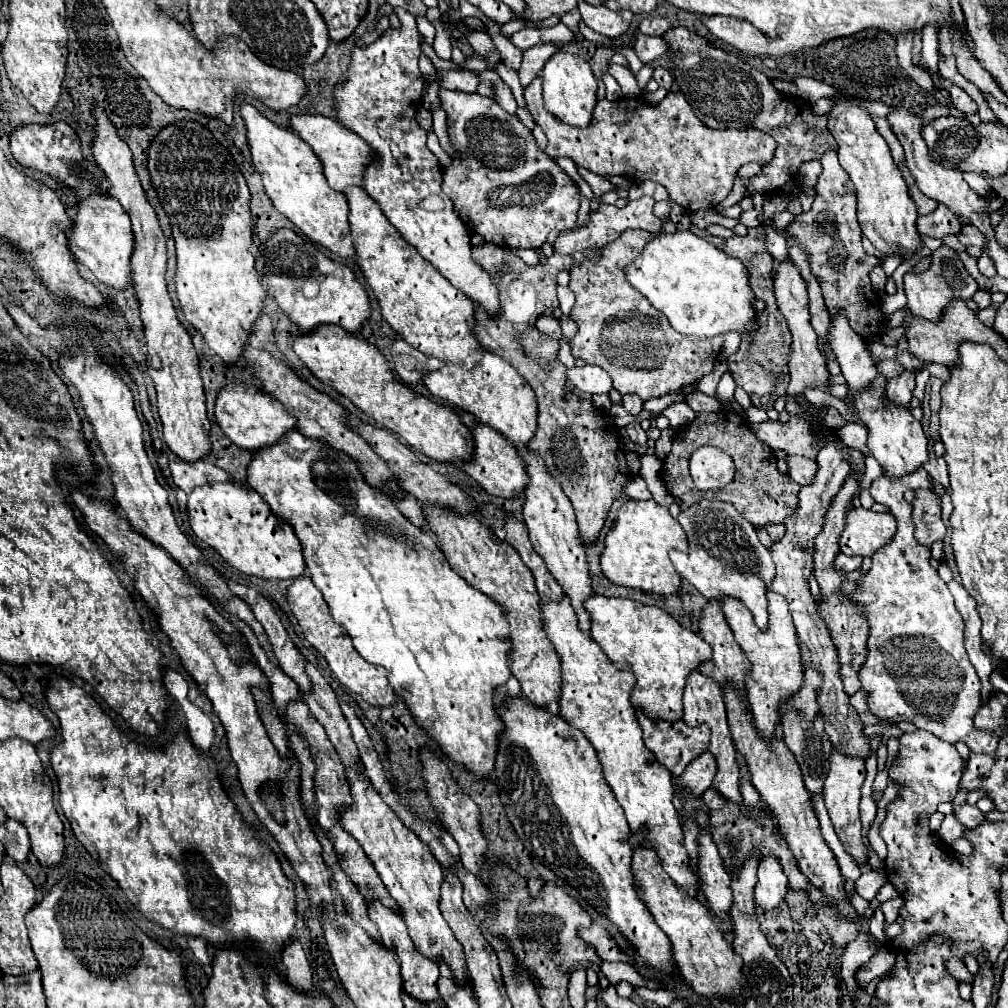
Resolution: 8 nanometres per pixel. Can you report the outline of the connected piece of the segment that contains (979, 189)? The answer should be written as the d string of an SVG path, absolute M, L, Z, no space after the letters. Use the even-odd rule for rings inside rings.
M967 172L963 173L963 178L969 186L979 195L984 198L992 198L994 197L995 193L990 188L989 184L987 183L984 177L980 176L980 174ZM992 194L992 196L990 196Z

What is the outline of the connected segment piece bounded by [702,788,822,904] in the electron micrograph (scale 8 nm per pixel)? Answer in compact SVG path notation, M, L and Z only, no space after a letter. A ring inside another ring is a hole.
M708 788L704 794L702 794L702 800L706 802L708 806L708 814L710 814L710 830L712 830L712 836L714 836L714 842L718 844L718 850L724 858L724 864L730 864L730 868L734 868L738 872L738 868L742 868L746 856L750 856L752 852L760 852L762 856L766 854L774 854L778 856L778 860L782 862L782 868L788 876L788 882L790 882L790 888L794 890L804 890L808 896L810 896L810 902L812 904L820 904L822 902L822 892L818 888L812 888L810 882L806 880L806 876L798 870L796 866L796 860L788 848L788 844L784 842L784 838L780 836L778 832L778 826L776 826L776 818L772 816L772 812L768 808L760 810L760 808L748 808L746 804L736 804L736 802L730 802L726 798L722 798L714 788ZM730 838L738 838L738 854L732 858L730 856L730 846L724 842L724 840L730 840Z

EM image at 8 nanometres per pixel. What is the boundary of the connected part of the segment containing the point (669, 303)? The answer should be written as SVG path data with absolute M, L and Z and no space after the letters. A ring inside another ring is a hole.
M690 230L676 232L676 234L660 232L658 238L648 242L642 254L626 268L626 278L638 292L642 292L650 300L650 304L654 304L654 308L664 312L670 324L674 326L674 330L678 330L684 336L714 338L726 332L738 332L748 336L758 328L758 322L756 322L758 314L754 310L756 296L752 294L752 288L748 282L750 274L744 268L744 264L728 256L726 252L714 248L706 240L694 236Z

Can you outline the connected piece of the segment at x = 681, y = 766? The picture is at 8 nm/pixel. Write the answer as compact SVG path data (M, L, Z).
M636 712L636 716L638 716L640 728L642 728L642 738L644 738L646 748L652 750L658 756L658 760L672 772L672 776L680 776L686 770L686 766L698 754L704 754L708 750L706 744L710 742L710 728L706 728L704 724L696 726L696 728L688 728L682 720L678 720L678 722L664 722L664 720L648 718L642 712Z

